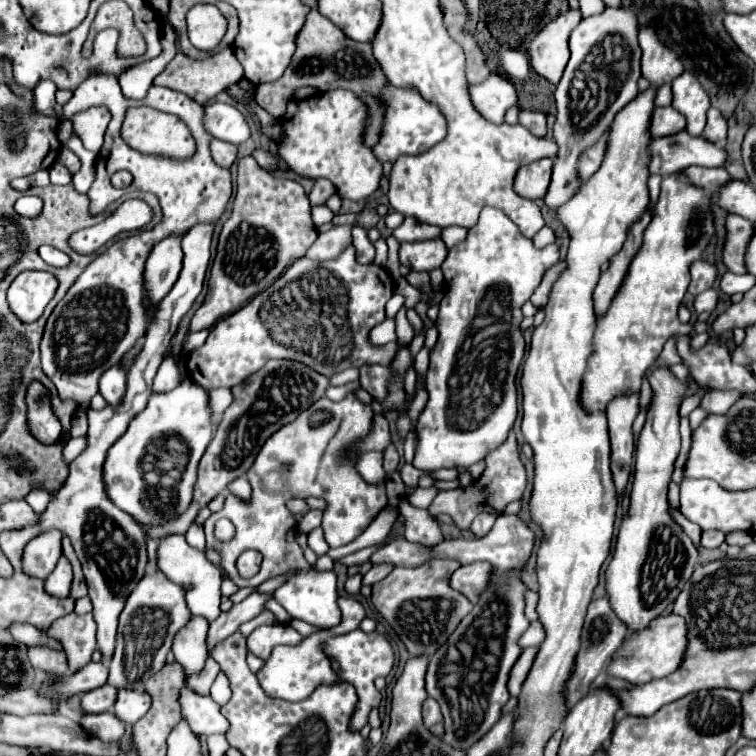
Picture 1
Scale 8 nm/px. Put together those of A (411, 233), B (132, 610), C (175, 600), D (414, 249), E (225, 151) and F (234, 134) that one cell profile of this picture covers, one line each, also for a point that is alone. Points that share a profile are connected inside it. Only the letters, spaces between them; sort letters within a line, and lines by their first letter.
A
B C
D
E
F

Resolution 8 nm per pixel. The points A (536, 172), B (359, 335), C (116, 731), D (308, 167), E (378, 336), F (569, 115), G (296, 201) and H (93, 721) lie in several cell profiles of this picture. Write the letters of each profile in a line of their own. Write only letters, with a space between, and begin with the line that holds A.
A
B
C H
D
E
F
G

